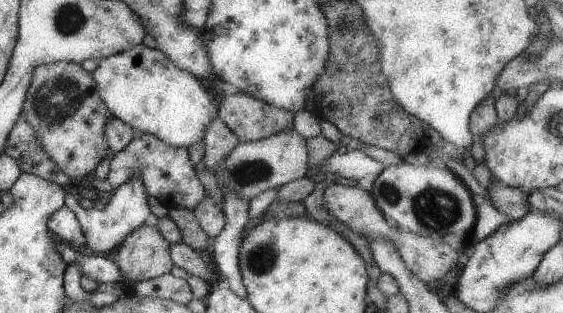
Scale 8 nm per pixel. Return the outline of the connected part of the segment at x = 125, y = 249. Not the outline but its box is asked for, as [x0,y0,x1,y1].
[111,223,174,290]

